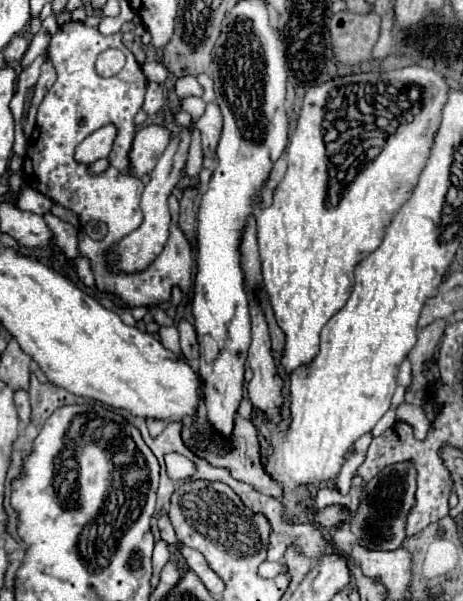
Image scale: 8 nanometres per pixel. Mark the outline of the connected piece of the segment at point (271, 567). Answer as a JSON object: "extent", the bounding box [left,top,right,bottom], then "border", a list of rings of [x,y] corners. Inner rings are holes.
{"extent":[258,562,286,578],"border":[[[262,562],[260,564],[260,568],[258,568],[258,572],[264,576],[264,578],[274,578],[274,576],[278,576],[280,572],[284,572],[286,570],[286,564],[282,564],[282,562]]]}

